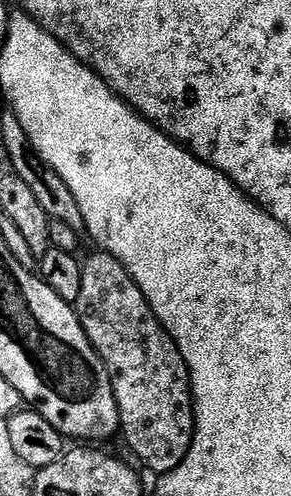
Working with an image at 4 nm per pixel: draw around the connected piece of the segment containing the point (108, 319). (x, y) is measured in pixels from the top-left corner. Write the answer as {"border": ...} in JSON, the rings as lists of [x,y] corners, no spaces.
{"border":[[[95,250],[95,255],[90,255],[84,259],[82,263],[82,284],[80,285],[80,293],[76,300],[76,310],[78,320],[82,322],[84,333],[88,337],[88,341],[100,353],[100,357],[105,361],[107,369],[111,373],[110,380],[114,386],[116,393],[116,401],[118,402],[118,411],[122,415],[121,434],[126,434],[126,443],[134,450],[134,455],[146,467],[151,467],[155,471],[155,476],[161,477],[174,471],[184,461],[184,457],[188,457],[190,446],[194,440],[194,394],[190,388],[190,370],[184,361],[184,357],[180,353],[180,349],[176,345],[176,341],[172,341],[172,337],[164,329],[164,325],[156,317],[156,313],[152,309],[152,305],[148,305],[148,301],[144,297],[144,293],[140,289],[140,285],[136,285],[134,278],[128,273],[128,269],[124,269],[124,265],[120,265],[120,261],[116,261],[116,257],[109,255],[107,251]]]}

